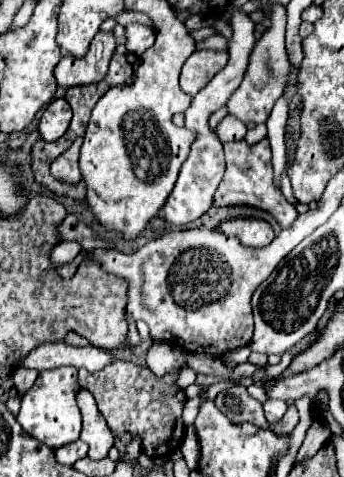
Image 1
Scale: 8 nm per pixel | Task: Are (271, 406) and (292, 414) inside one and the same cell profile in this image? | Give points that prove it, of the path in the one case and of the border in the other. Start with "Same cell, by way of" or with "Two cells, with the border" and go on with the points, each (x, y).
Two cells, with the border (272, 427), (276, 423), (278, 423), (278, 421), (286, 414), (286, 411), (288, 410), (289, 406)

